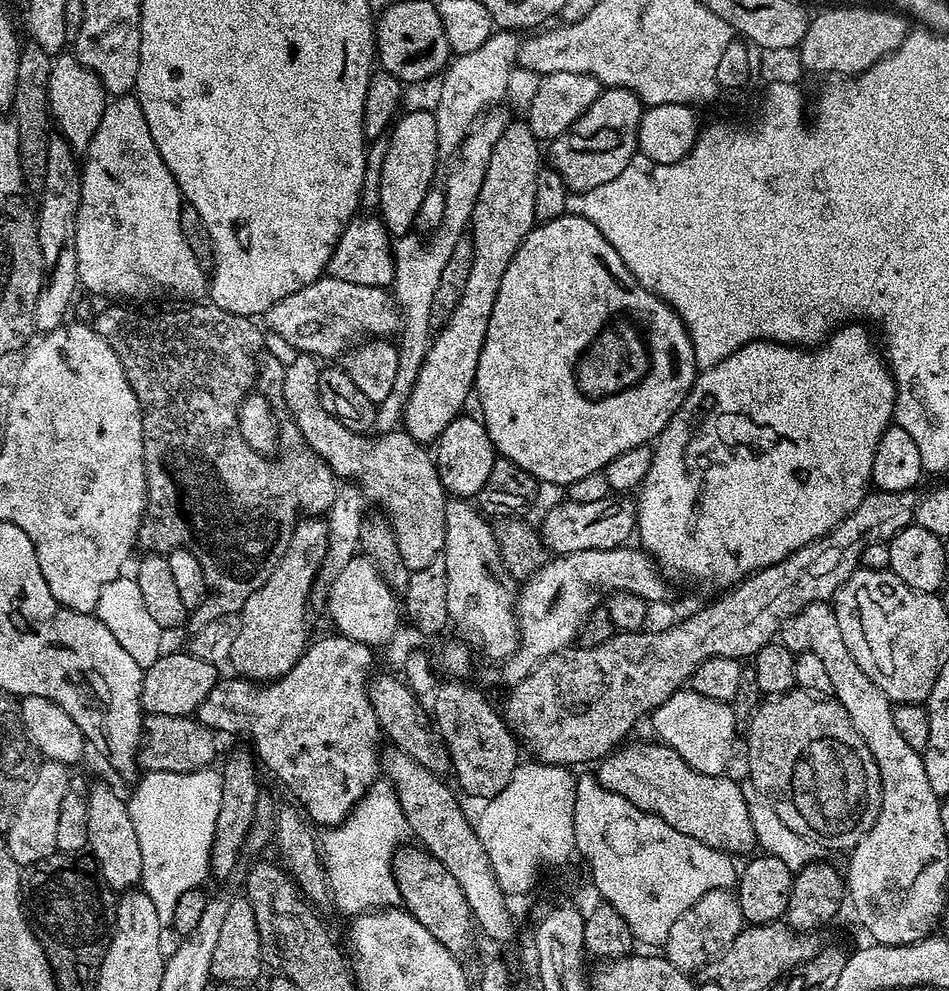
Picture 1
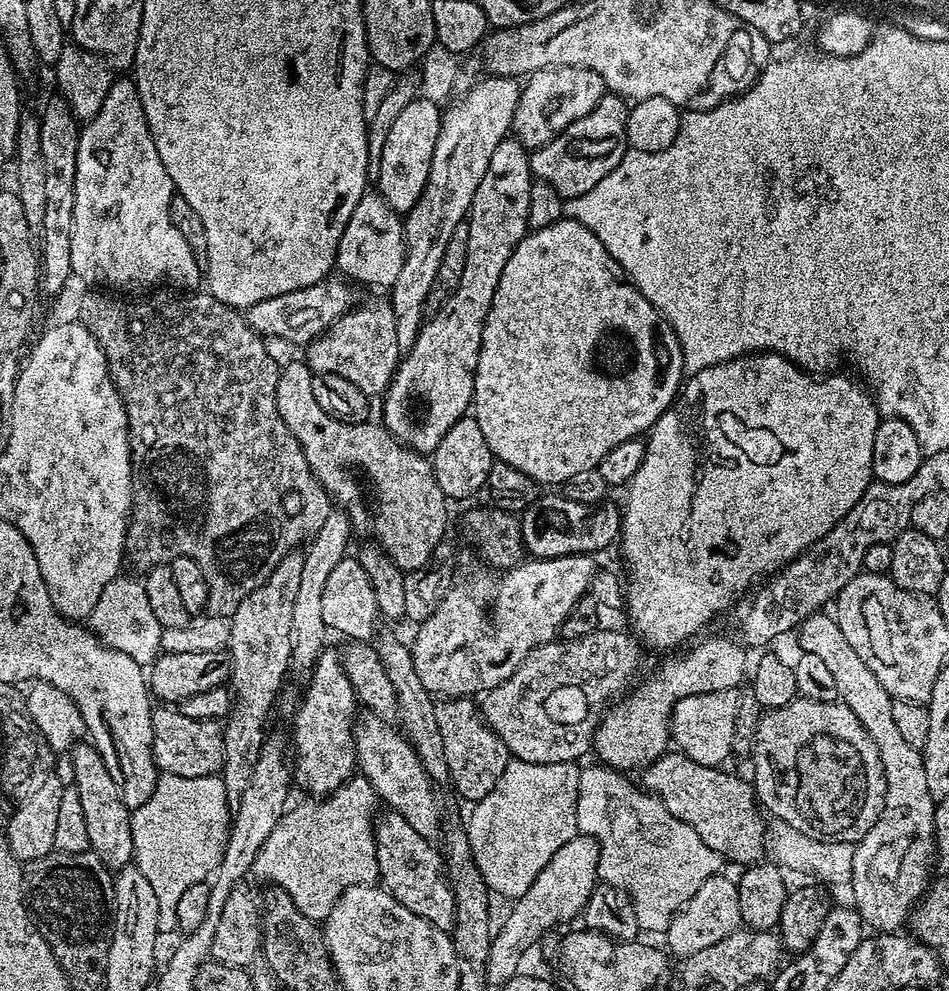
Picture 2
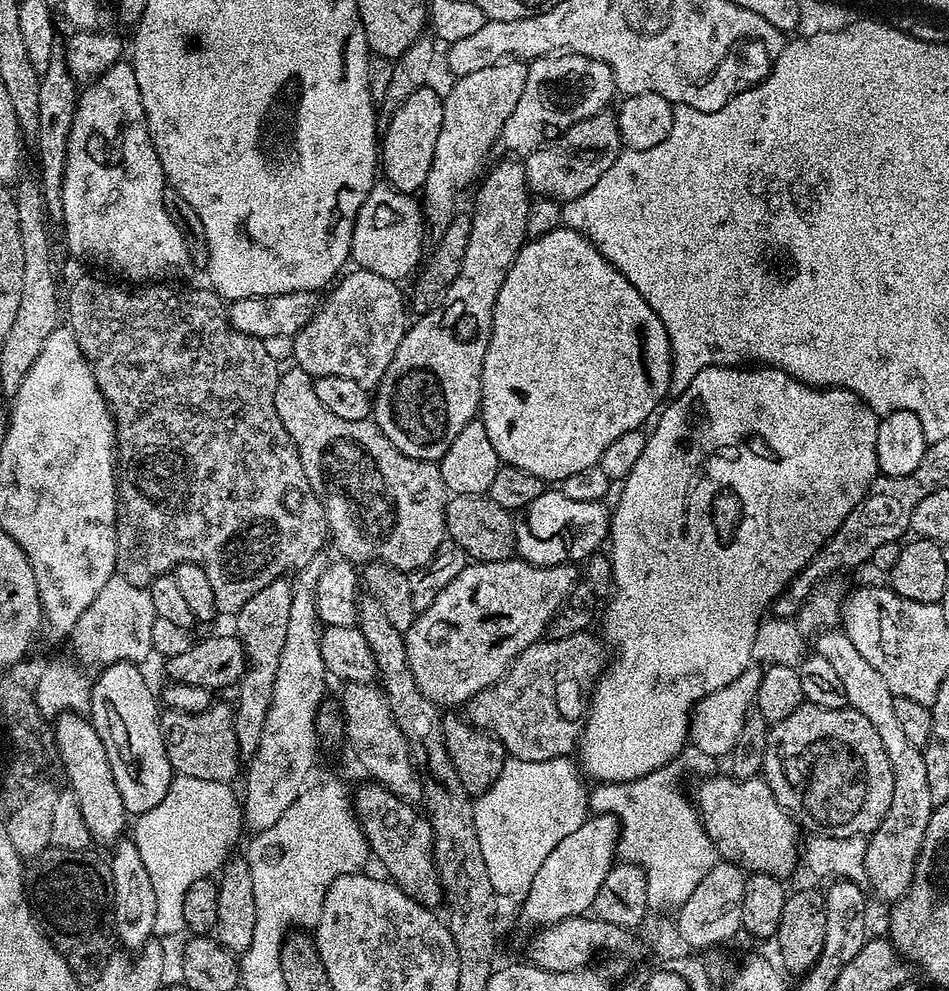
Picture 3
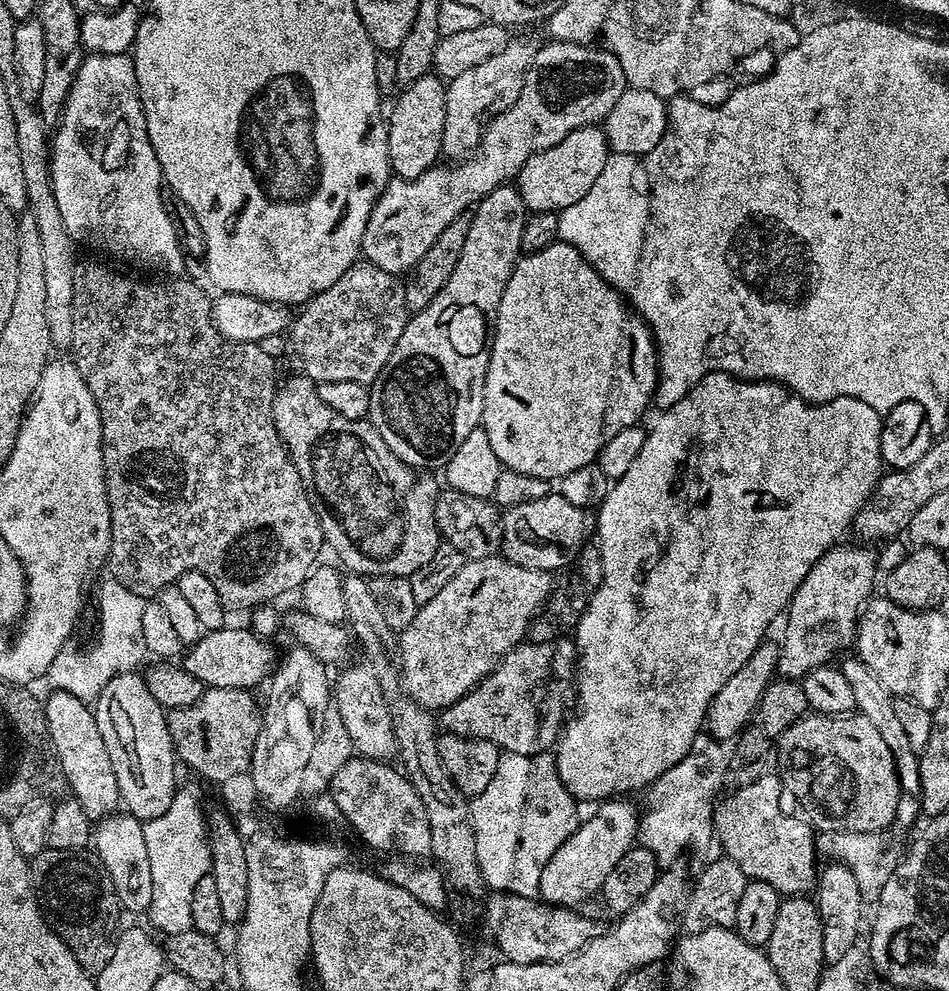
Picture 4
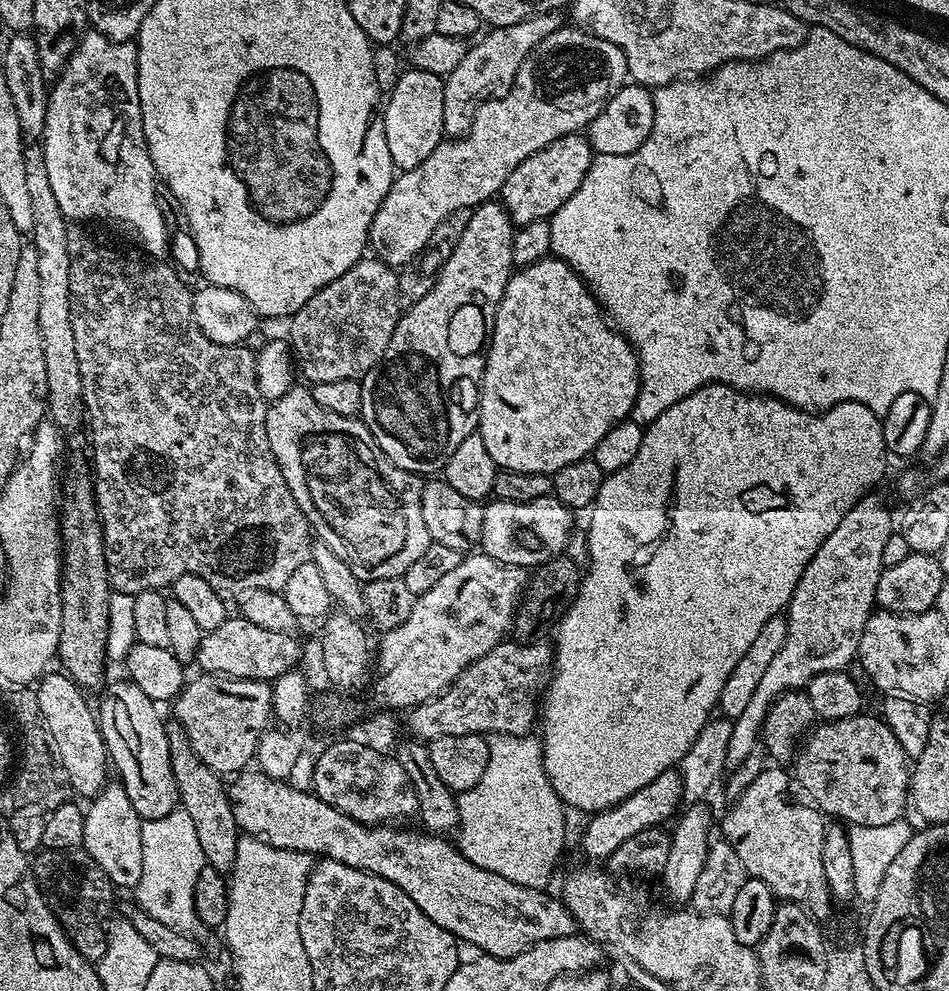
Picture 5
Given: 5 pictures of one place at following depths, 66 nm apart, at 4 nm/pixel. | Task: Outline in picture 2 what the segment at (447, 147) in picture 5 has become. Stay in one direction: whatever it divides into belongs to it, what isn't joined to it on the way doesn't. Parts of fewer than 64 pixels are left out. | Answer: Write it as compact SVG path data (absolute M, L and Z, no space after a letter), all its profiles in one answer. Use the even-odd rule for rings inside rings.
M543 68L540 72L534 72L523 81L520 89L518 110L512 123L515 139L529 150L540 148L566 130L566 126L590 114L605 94L602 78L598 78L598 74L589 68ZM365 191L364 197L354 206L346 230L342 230L342 242L338 242L335 267L339 275L360 284L373 284L376 288L391 289L398 278L404 261L404 221L393 212L379 191Z

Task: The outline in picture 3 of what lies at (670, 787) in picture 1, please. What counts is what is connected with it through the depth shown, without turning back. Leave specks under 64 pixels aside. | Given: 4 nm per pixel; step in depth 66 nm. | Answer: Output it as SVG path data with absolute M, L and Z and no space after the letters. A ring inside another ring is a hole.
M712 774L696 788L694 804L700 814L710 842L716 847L716 855L721 861L735 862L749 873L765 872L768 876L787 878L798 868L798 840L796 844L797 821L778 806L768 784L759 775L748 780L735 780L728 774Z

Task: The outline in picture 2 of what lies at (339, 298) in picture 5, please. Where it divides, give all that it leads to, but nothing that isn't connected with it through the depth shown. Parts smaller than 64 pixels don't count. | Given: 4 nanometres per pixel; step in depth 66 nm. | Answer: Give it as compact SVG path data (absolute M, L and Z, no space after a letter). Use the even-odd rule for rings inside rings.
M384 299L353 307L327 332L307 345L305 352L305 363L313 373L339 374L370 398L383 395L402 359L391 303Z

